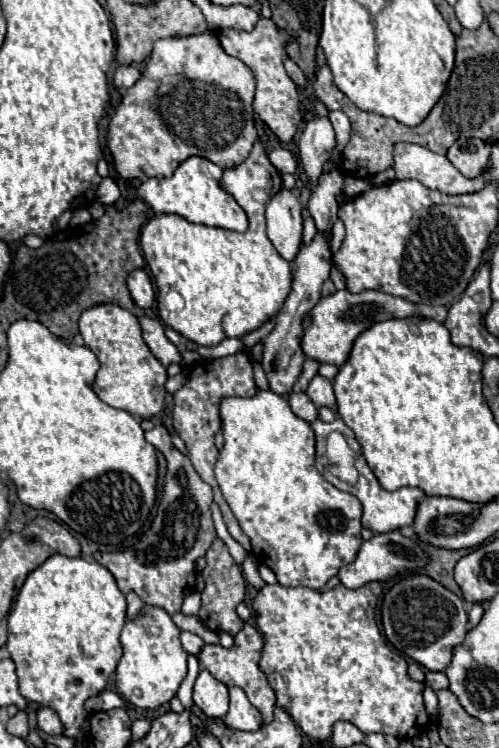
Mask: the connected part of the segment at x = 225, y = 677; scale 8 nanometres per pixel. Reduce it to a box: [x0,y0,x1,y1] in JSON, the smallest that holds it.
[198,624,276,724]

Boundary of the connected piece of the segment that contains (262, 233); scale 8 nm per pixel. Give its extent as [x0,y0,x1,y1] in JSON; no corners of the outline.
[140,138,292,346]

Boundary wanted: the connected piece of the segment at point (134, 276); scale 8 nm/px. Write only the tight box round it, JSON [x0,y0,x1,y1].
[128,270,156,310]

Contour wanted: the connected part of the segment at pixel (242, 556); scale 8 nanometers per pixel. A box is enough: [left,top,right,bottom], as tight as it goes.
[212,506,246,564]

